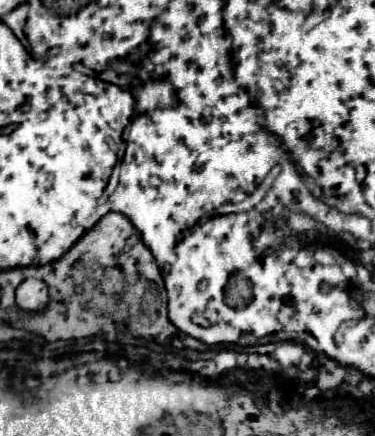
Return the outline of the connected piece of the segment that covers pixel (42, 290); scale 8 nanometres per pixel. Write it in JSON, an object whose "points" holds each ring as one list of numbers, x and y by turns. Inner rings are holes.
{"points":[[26,278,16,288,16,304,22,310,42,310,48,304,48,286,44,280]]}

